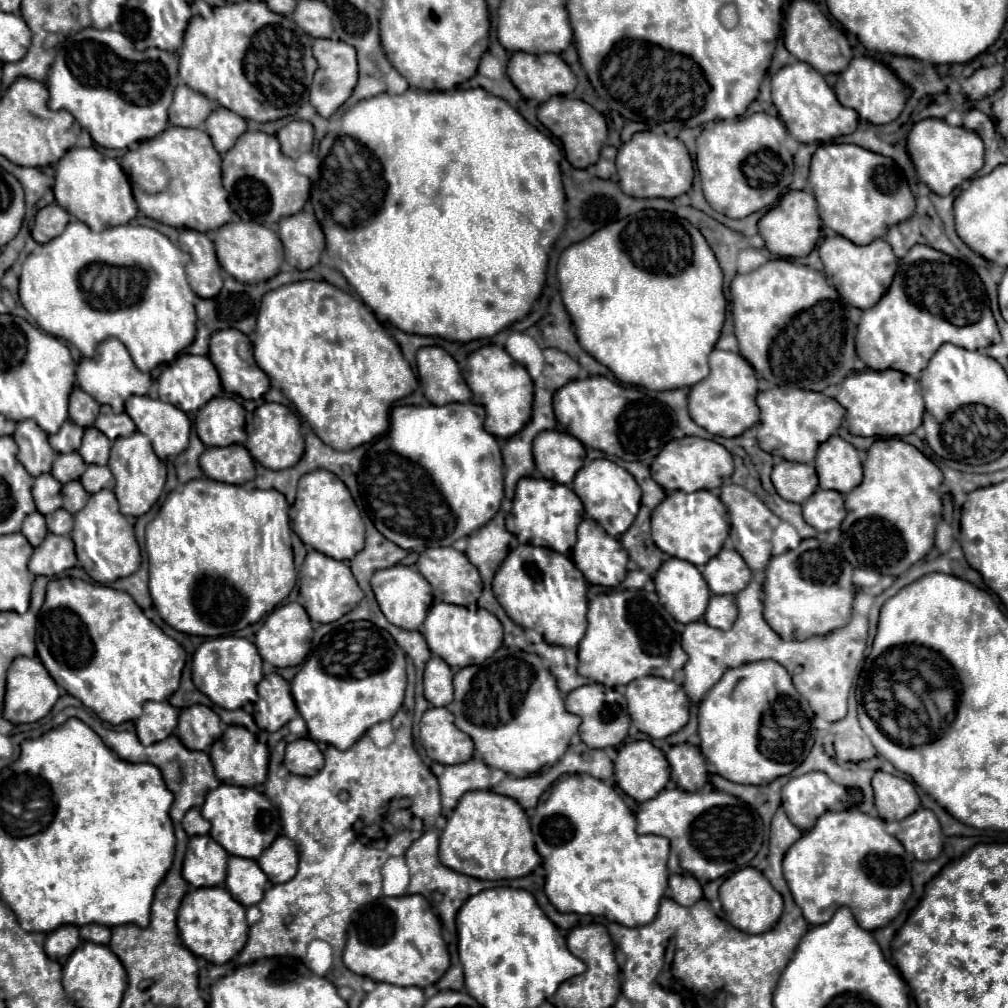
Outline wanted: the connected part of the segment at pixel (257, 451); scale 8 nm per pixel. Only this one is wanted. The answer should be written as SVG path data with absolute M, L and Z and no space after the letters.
M263 402L253 412L253 430L249 432L245 446L251 452L251 456L257 462L261 462L265 468L283 470L283 468L295 466L303 454L303 436L301 436L299 418L283 404Z

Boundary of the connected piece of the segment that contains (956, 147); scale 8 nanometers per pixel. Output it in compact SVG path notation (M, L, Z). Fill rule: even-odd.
M927 118L917 122L909 132L907 150L919 180L939 196L951 194L953 188L957 188L963 180L969 180L983 166L981 138L963 126L949 126L945 120L939 118Z

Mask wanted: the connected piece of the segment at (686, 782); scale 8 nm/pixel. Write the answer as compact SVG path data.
M677 744L667 752L671 780L683 790L701 790L707 784L707 762L693 744Z

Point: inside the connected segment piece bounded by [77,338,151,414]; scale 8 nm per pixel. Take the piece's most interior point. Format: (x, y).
(111, 377)

